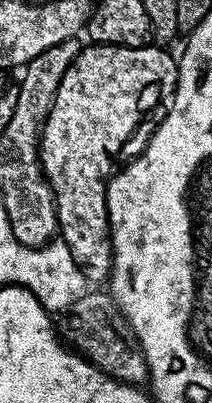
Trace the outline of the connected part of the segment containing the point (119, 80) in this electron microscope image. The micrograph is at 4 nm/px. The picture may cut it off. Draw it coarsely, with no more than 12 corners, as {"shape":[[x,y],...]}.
{"shape":[[152,43],[81,48],[40,130],[58,233],[112,272],[112,152],[176,92]]}

